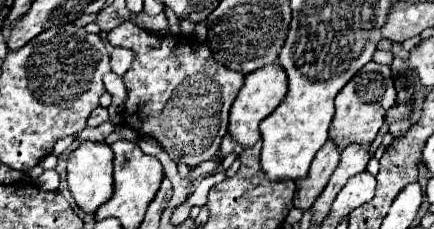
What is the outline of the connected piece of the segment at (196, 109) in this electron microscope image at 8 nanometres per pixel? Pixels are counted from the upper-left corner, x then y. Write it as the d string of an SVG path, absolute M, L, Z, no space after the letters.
M122 23L108 33L108 41L110 45L128 47L136 53L134 63L122 77L124 87L128 91L122 113L124 123L136 129L138 133L156 139L158 145L162 145L162 149L176 165L184 163L194 169L202 161L212 159L218 153L220 137L228 131L228 111L244 83L244 75L216 63L206 45L192 47L186 35L152 35L134 23Z

